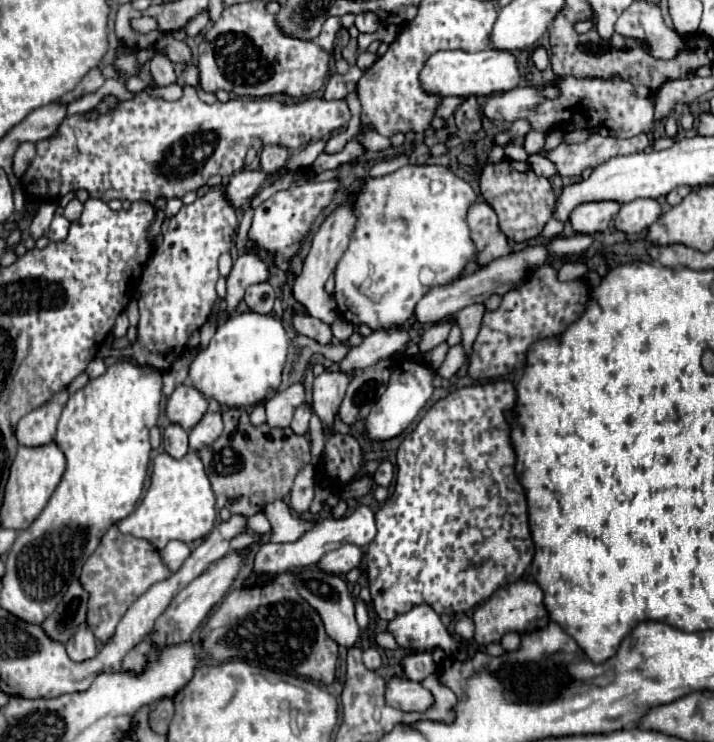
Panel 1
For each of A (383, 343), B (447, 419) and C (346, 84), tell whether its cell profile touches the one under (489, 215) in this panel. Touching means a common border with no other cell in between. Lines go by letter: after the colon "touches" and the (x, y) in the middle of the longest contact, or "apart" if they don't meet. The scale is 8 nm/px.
A: apart
B: apart
C: apart

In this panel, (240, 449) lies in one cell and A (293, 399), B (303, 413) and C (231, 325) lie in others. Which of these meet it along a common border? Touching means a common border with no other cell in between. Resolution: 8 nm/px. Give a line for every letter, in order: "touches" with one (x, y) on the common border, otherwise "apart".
A: touches (276, 426)
B: touches (296, 433)
C: touches (239, 406)

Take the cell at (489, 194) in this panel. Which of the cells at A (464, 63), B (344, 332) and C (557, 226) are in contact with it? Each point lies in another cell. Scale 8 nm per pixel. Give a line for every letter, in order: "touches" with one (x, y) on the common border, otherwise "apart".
A: apart
B: apart
C: touches (543, 228)

